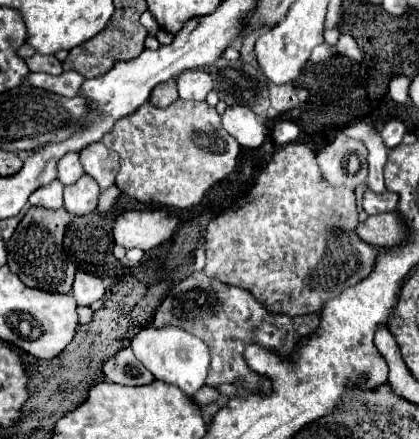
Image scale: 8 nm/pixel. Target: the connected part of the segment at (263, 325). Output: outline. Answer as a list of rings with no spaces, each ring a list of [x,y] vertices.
[[[204,272],[192,274],[186,280],[172,286],[164,302],[156,308],[152,326],[178,326],[184,328],[198,338],[202,338],[210,348],[210,370],[206,378],[206,386],[220,386],[224,382],[234,384],[236,380],[246,382],[246,390],[258,394],[270,394],[272,382],[268,378],[260,378],[256,372],[252,372],[244,360],[244,350],[248,344],[258,344],[262,348],[274,350],[280,358],[288,358],[296,346],[296,342],[308,334],[312,334],[318,328],[320,320],[318,314],[308,314],[300,318],[288,318],[280,314],[268,314],[260,302],[254,300],[246,290],[240,290],[236,286],[222,284],[220,280],[208,278]]]

